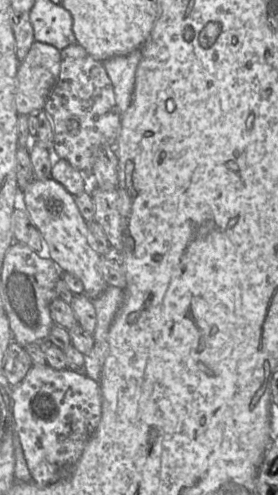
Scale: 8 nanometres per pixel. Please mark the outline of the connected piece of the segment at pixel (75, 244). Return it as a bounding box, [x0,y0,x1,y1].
[17,178,109,300]

